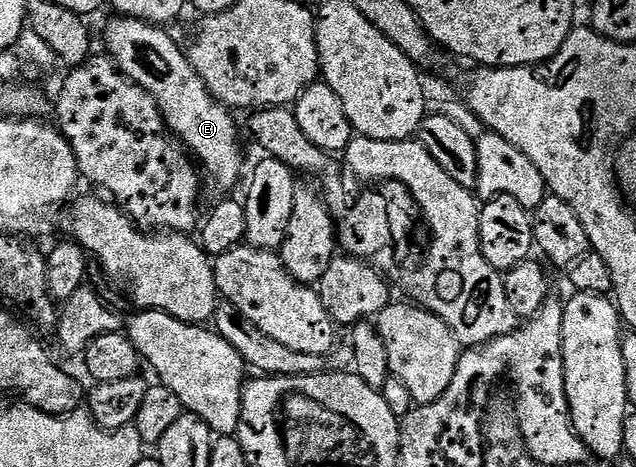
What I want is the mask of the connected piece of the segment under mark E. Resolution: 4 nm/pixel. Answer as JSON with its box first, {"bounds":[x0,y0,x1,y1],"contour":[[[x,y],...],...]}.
{"bounds":[106,17,242,186],"contour":[[[119,17],[117,21],[118,22],[110,22],[106,26],[106,46],[108,49],[110,49],[107,50],[109,57],[113,58],[114,62],[118,65],[119,70],[121,70],[131,82],[134,82],[140,88],[147,90],[147,92],[149,92],[152,96],[152,100],[156,100],[158,110],[160,113],[162,113],[162,121],[166,123],[167,131],[169,131],[173,137],[177,138],[178,141],[186,147],[187,151],[189,151],[189,153],[193,155],[195,159],[197,159],[197,161],[200,163],[201,169],[205,171],[205,173],[206,170],[208,173],[210,173],[211,180],[214,181],[218,186],[236,185],[238,182],[238,177],[240,177],[242,174],[242,146],[240,143],[238,143],[238,126],[236,123],[234,123],[235,115],[231,113],[227,107],[223,106],[221,102],[216,101],[216,99],[208,92],[208,88],[204,84],[204,80],[200,80],[200,76],[196,72],[196,68],[192,68],[187,51],[183,49],[183,47],[181,50],[181,48],[174,43],[173,36],[170,34],[165,34],[165,32],[162,31],[165,29],[163,29],[161,25],[155,24],[153,22],[141,22],[138,18]]]}

